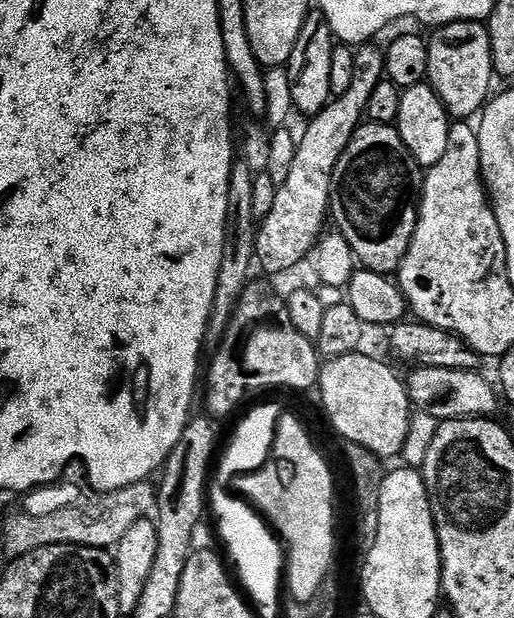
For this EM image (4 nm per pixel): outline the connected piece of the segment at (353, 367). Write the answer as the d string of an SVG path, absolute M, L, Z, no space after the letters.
M356 353L344 354L341 357L333 357L325 360L320 366L320 380L318 382L318 394L320 393L320 405L332 424L332 429L350 445L361 445L369 449L374 456L387 459L387 457L399 458L404 451L404 444L410 432L408 415L412 413L411 401L408 399L408 391L403 380L396 378L395 373L386 366L383 360L367 358Z

